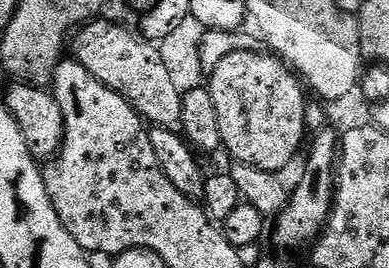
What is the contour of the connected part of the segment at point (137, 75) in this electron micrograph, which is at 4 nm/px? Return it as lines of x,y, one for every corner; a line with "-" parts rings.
86,22
72,36
72,58
76,59
79,65
83,65
93,77
103,81
107,89
122,95
137,110
142,120
155,127
166,127
180,132
184,109
183,94
175,89
160,50
154,44
142,39
140,34
133,32
132,35
125,27
97,22

